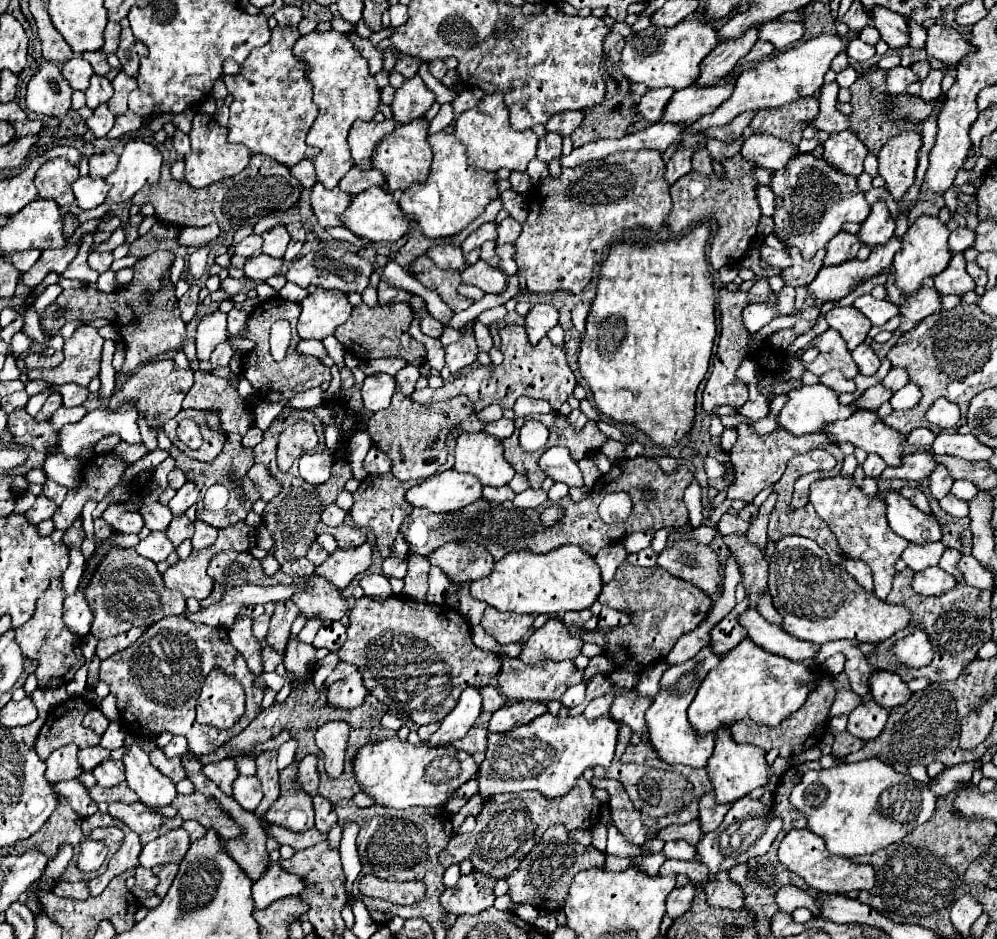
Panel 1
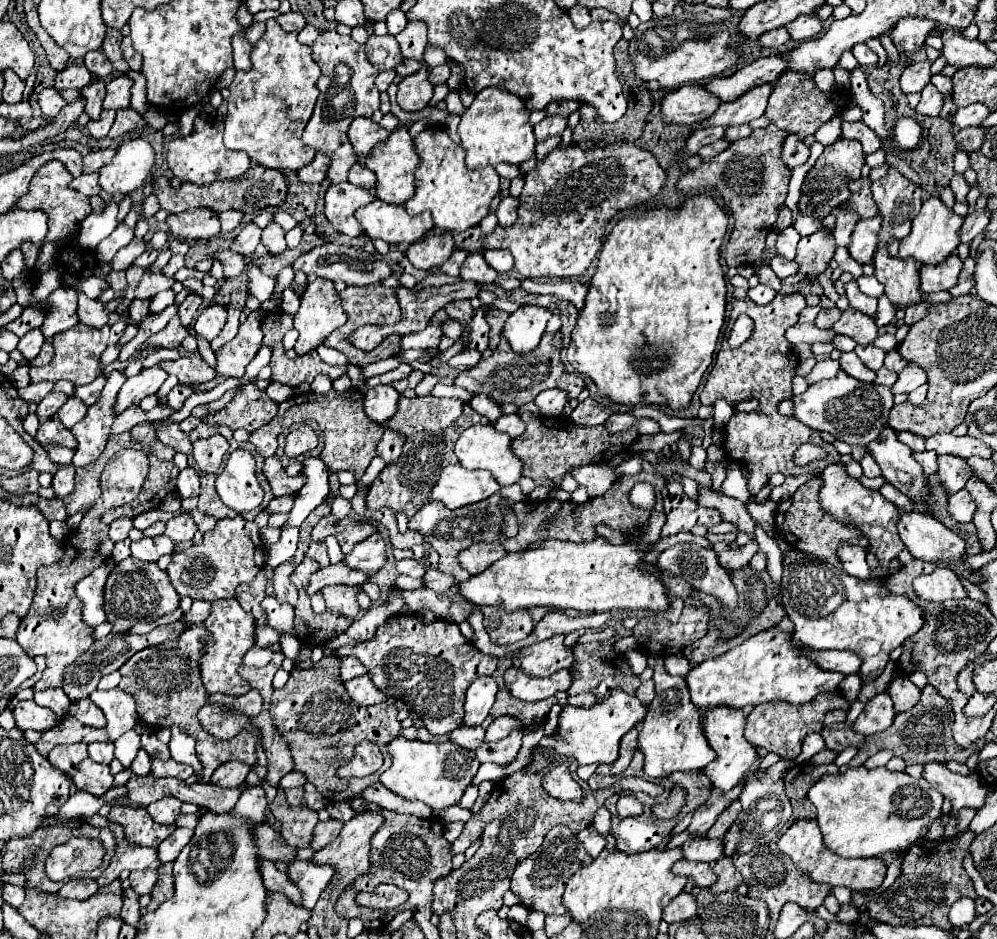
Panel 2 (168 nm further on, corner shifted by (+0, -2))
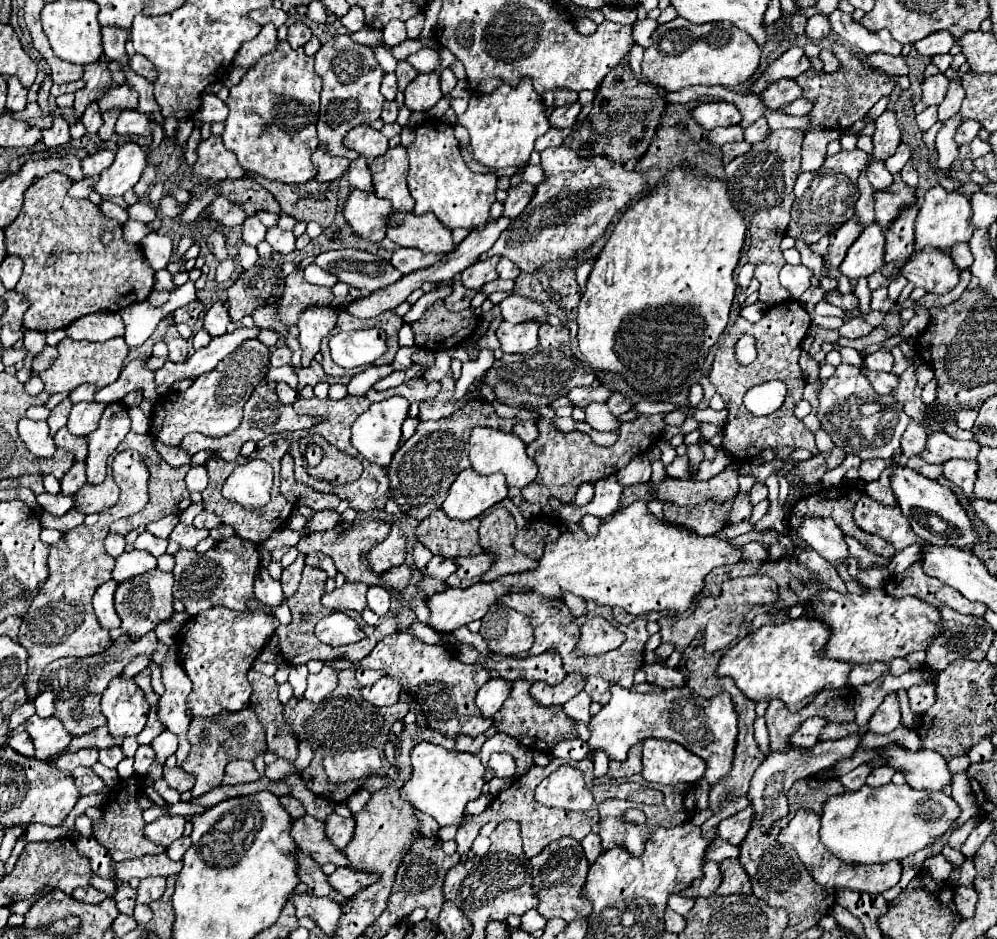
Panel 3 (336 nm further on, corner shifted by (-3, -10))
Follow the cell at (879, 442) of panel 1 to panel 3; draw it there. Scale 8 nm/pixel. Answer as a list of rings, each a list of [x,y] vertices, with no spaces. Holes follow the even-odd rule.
[[[900,465],[896,467],[896,475],[892,475],[892,489],[896,493],[896,501],[904,517],[910,521],[912,531],[922,541],[936,547],[952,545],[952,547],[968,549],[968,551],[972,551],[972,547],[978,543],[978,533],[974,531],[974,525],[966,509],[960,505],[960,501],[948,487],[942,487],[938,481],[926,479],[920,473]]]

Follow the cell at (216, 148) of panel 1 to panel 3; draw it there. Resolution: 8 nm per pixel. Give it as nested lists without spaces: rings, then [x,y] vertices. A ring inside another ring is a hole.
[[[210,135],[206,141],[200,141],[198,147],[198,161],[194,165],[196,175],[208,179],[240,179],[240,177],[226,177],[226,175],[244,175],[244,169],[238,165],[236,155],[228,151],[220,137]],[[224,175],[224,177],[218,177]]]

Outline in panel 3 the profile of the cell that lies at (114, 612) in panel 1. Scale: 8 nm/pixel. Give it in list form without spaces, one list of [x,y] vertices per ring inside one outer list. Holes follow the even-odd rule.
[[[152,569],[144,575],[138,575],[136,579],[130,579],[128,583],[120,583],[116,589],[116,613],[122,619],[122,629],[128,633],[148,633],[156,627],[158,621],[164,621],[172,617],[172,585],[174,577],[172,573],[162,573],[160,569]]]

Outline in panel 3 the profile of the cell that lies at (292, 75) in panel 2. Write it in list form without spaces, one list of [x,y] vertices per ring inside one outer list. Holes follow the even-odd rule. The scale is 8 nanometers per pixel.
[[[288,41],[276,45],[276,49],[264,57],[260,57],[248,73],[240,79],[238,85],[230,87],[230,97],[226,105],[230,109],[228,119],[224,123],[222,141],[224,147],[236,153],[238,163],[244,171],[258,173],[270,181],[280,181],[286,185],[306,183],[316,177],[318,169],[312,169],[312,145],[318,147],[316,135],[316,119],[320,109],[320,91],[322,79],[314,73],[314,57],[308,57],[304,49],[292,49]],[[290,101],[298,103],[298,121],[300,125],[290,127],[292,115],[284,115],[286,105]]]

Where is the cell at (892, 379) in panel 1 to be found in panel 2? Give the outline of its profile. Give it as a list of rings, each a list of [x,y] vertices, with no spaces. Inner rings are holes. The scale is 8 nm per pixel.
[[[889,351],[887,357],[885,357],[885,367],[887,367],[889,371],[893,371],[893,373],[901,373],[903,367],[905,367],[905,359],[901,359],[901,357],[897,355],[897,351]]]

